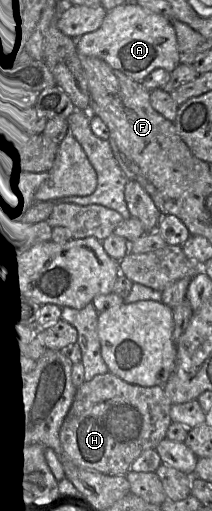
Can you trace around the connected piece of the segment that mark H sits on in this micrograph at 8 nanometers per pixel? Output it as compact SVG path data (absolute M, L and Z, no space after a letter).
M107 371L85 381L77 390L73 405L61 429L60 442L69 460L84 468L109 475L126 475L134 461L148 449L156 449L172 423L172 403L163 386L145 387L129 383L114 371Z

